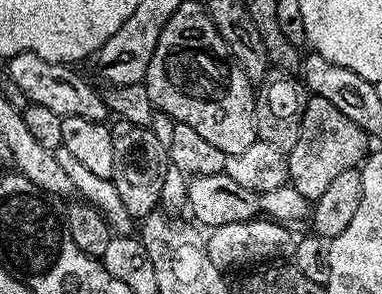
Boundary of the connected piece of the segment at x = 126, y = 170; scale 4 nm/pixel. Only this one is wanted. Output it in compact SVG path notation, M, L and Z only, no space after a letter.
M116 119L111 124L111 129L114 137L112 184L122 196L126 213L130 213L133 220L142 221L151 211L161 206L162 183L170 166L167 146L162 141L158 141L151 127L134 125L125 119Z

